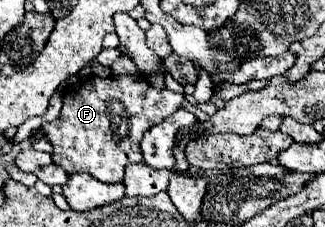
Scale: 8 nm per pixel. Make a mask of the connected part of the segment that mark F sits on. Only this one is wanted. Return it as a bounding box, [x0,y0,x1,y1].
[39,76,183,184]

